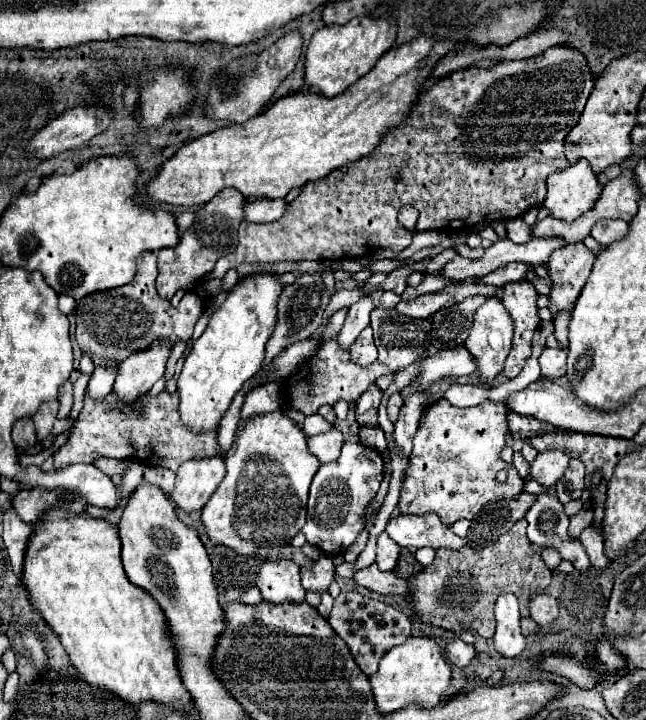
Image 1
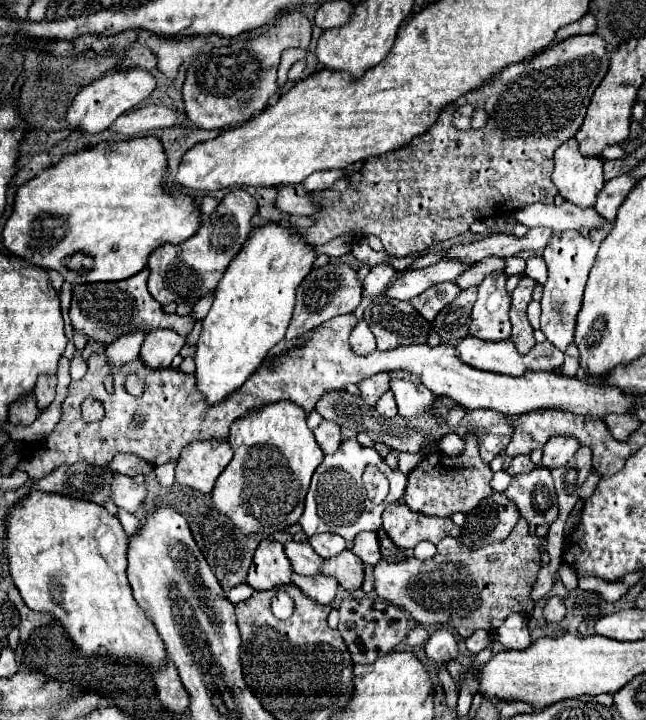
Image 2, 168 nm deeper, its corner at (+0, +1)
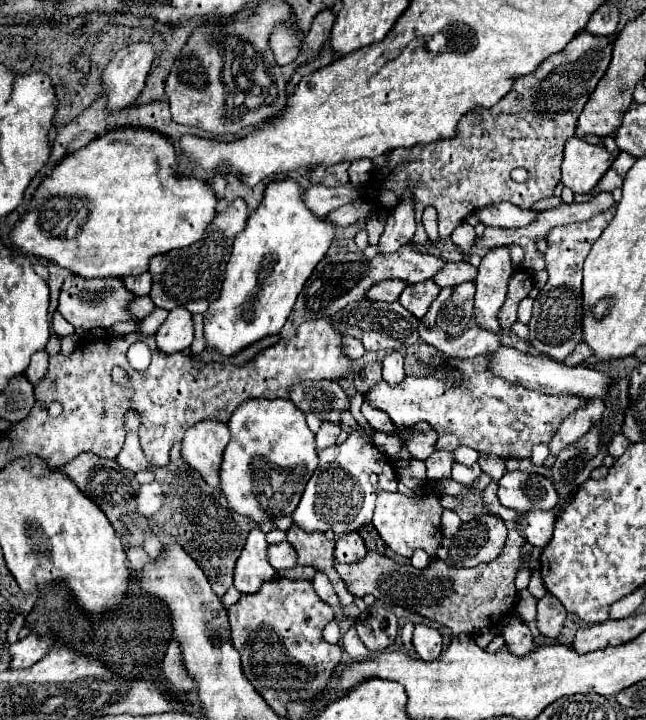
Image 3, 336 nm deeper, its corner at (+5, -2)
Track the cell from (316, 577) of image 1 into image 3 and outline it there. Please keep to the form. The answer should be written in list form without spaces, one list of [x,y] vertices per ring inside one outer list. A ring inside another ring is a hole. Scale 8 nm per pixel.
[[[285,540],[279,544],[271,544],[269,546],[269,564],[279,572],[279,570],[287,570],[293,568],[297,564],[297,552],[295,548]]]

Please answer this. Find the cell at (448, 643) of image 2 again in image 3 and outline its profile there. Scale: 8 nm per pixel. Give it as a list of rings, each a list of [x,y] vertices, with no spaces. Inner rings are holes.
[[[417,624],[415,626],[413,640],[411,642],[415,646],[415,652],[423,660],[433,660],[443,650],[443,642],[441,642],[439,630],[437,628],[431,628],[431,626],[425,626],[425,624]]]

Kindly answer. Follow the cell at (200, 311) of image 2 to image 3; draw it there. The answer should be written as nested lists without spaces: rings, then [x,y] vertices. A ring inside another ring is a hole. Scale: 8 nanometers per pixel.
[[[183,308],[171,310],[169,318],[161,324],[155,338],[159,350],[165,354],[187,350],[193,342],[193,314]]]

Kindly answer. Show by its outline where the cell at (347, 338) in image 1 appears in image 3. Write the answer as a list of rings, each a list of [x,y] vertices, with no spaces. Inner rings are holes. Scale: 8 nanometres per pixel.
[[[411,194],[403,198],[387,218],[385,232],[379,240],[379,254],[391,254],[399,250],[399,246],[409,244],[411,236],[415,234],[415,202],[411,202]]]

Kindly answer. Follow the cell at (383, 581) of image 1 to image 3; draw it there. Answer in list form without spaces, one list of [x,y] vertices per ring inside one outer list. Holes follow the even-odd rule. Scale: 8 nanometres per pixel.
[[[293,524],[287,530],[287,542],[297,550],[299,564],[311,564],[311,566],[317,564],[321,568],[321,572],[329,576],[343,606],[349,606],[353,602],[353,594],[345,588],[343,580],[339,578],[339,574],[333,568],[333,564],[335,564],[333,546],[331,546],[331,540],[325,538],[325,534],[319,534],[319,532],[307,534],[305,530],[299,530],[299,526]]]

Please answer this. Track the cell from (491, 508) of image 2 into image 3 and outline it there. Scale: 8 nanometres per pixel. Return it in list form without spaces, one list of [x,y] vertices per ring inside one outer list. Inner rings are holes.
[[[483,514],[471,522],[461,524],[453,536],[445,536],[435,558],[443,558],[443,562],[449,566],[463,568],[487,564],[501,554],[505,538],[507,528],[503,520],[493,514]]]

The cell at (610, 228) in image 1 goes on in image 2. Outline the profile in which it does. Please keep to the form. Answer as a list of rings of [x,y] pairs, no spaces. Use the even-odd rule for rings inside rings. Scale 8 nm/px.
[[[532,203],[514,211],[514,219],[526,227],[550,227],[554,231],[568,231],[568,229],[596,229],[606,223],[602,215],[594,207],[580,209],[572,203],[562,205],[544,205]]]

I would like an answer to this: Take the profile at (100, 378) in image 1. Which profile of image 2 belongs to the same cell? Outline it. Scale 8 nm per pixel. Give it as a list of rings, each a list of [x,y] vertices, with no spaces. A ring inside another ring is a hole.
[[[138,331],[138,333],[128,333],[128,335],[122,335],[118,337],[112,345],[108,345],[104,349],[106,353],[106,361],[110,367],[122,367],[124,363],[130,363],[138,357],[138,351],[140,351],[140,345],[144,341],[146,333]]]

